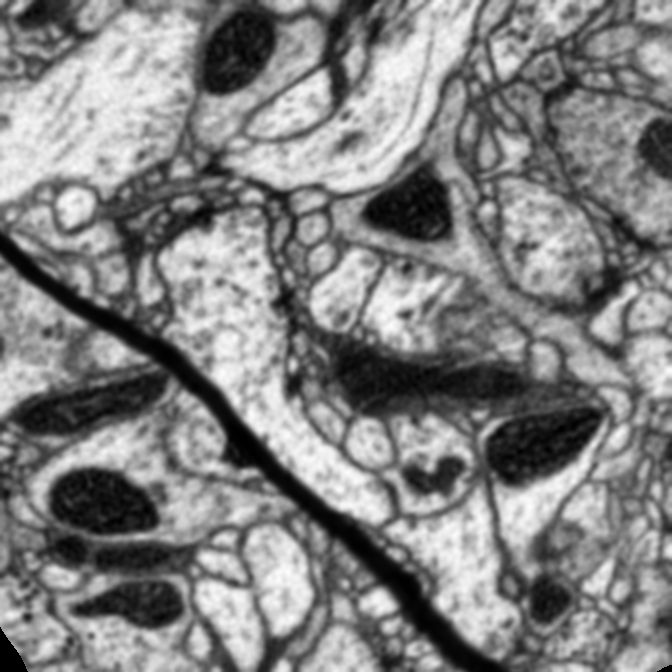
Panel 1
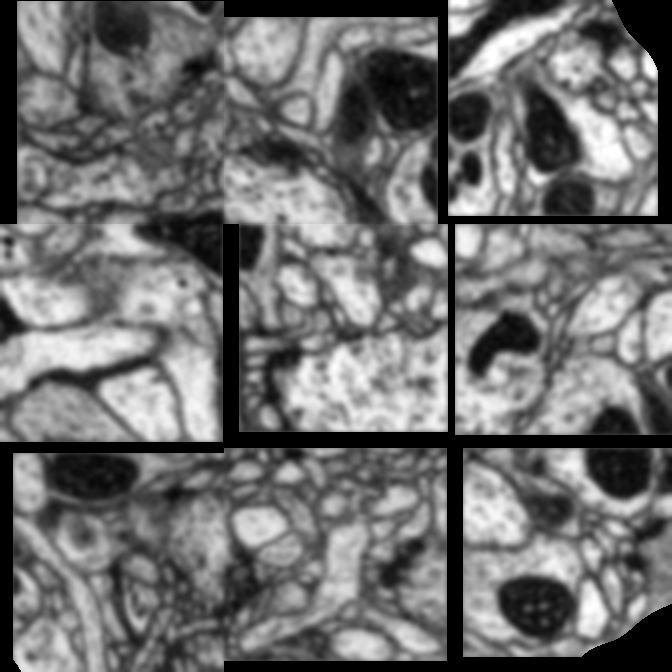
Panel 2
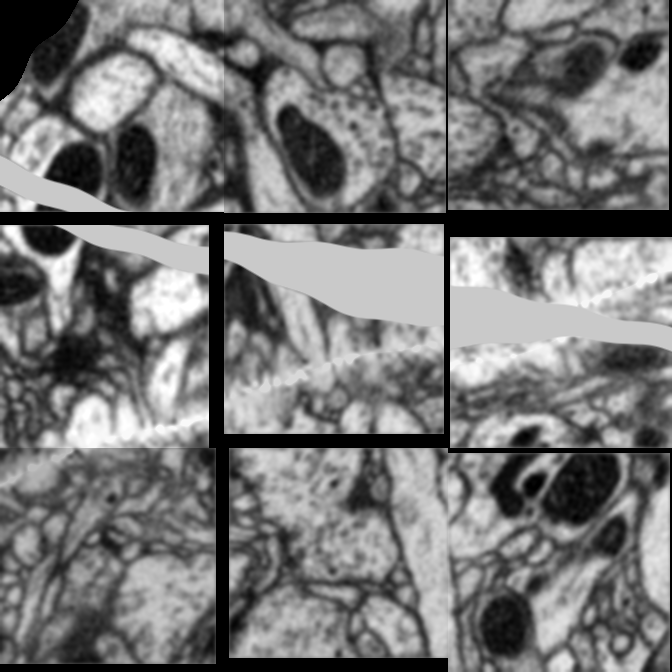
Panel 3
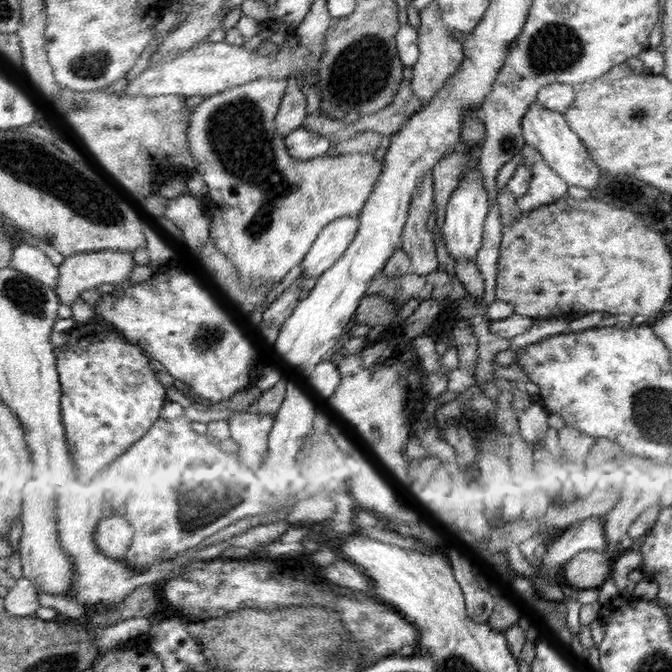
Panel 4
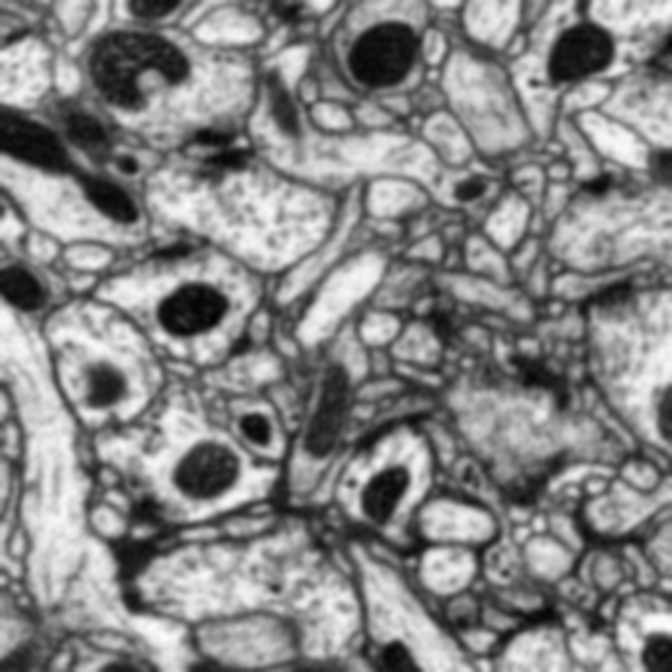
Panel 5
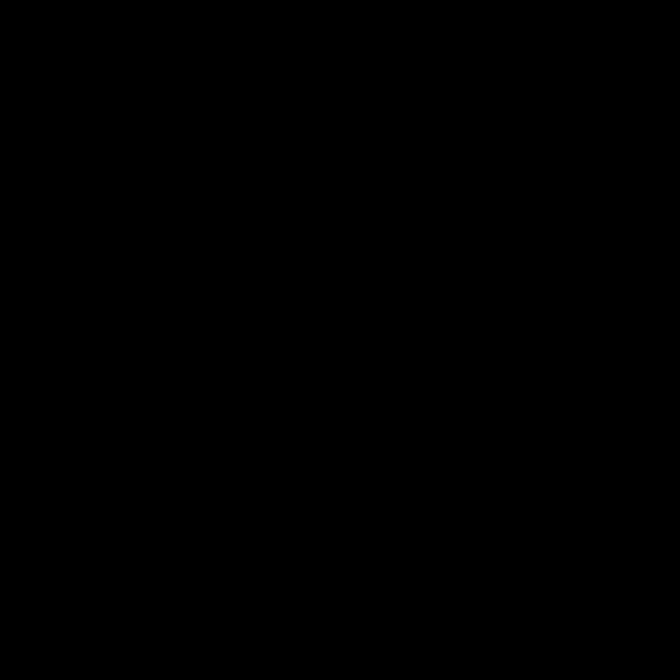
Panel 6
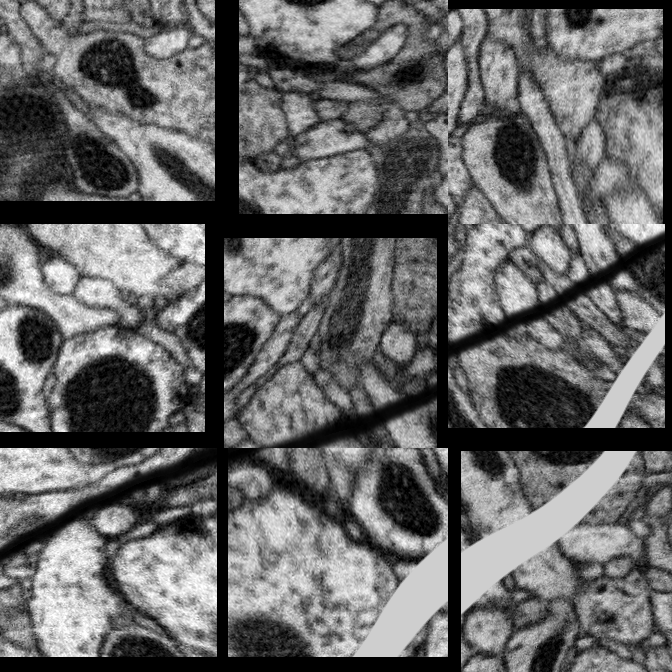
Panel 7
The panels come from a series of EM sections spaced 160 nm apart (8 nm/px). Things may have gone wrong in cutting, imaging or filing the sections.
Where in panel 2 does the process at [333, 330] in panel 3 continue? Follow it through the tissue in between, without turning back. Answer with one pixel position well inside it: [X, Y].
[298, 285]

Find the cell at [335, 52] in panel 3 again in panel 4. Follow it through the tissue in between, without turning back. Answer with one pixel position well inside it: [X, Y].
[115, 535]

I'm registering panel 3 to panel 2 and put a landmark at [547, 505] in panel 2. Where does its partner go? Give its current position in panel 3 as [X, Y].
[193, 643]

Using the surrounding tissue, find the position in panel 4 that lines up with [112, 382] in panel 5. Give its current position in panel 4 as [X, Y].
[117, 406]

